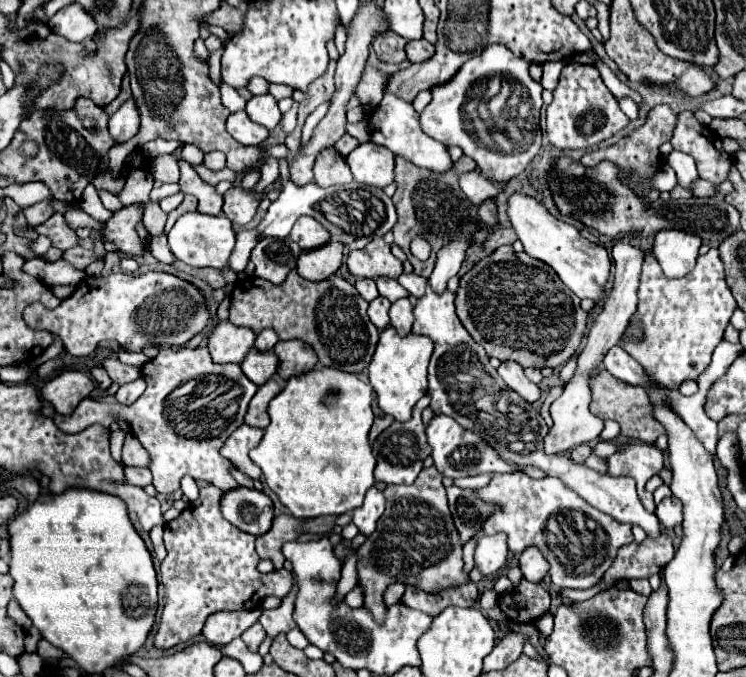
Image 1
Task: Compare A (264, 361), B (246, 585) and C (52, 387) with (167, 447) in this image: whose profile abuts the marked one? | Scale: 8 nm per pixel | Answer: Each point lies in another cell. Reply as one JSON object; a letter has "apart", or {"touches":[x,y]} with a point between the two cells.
{"A":{"touches":[246,377]},"B":{"touches":[212,484]},"C":{"touches":[73,410]}}

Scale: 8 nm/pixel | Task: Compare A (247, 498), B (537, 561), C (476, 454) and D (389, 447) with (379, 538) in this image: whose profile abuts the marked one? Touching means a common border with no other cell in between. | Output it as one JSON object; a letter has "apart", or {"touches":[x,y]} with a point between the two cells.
{"A":"apart","B":"apart","C":{"touches":[439,472]},"D":{"touches":[406,484]}}

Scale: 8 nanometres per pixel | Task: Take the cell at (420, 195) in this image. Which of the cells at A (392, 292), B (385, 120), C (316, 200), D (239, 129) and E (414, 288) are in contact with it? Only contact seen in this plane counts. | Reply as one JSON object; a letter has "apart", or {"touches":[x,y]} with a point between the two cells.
{"A":"apart","B":{"touches":[423,167]},"C":{"touches":[395,211]},"D":"apart","E":{"touches":[420,275]}}

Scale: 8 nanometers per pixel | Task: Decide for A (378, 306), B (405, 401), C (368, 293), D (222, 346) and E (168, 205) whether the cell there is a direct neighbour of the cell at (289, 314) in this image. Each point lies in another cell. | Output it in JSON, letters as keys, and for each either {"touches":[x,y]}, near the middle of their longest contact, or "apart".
{"A":{"touches":[369,318]},"B":{"touches":[373,352]},"C":{"touches":[360,295]},"D":{"touches":[242,326]},"E":"apart"}

